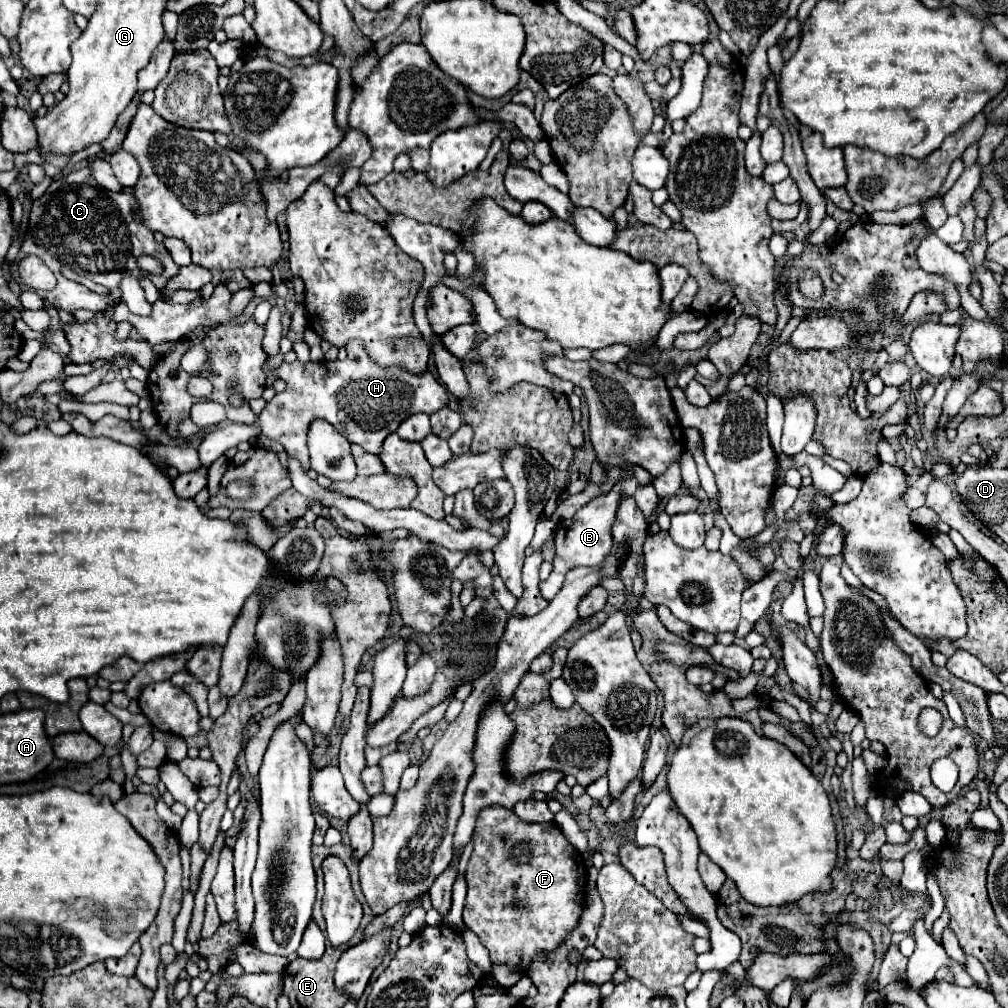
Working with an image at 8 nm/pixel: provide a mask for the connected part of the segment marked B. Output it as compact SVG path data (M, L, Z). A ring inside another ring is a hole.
M625 466L625 468L631 468L635 472L635 476L627 482L621 482L617 484L609 494L601 494L597 498L593 498L589 504L585 504L583 508L579 508L575 512L575 516L571 518L571 524L567 528L563 528L561 532L555 532L555 546L557 546L557 554L555 554L555 560L553 560L553 572L549 574L547 580L541 582L541 594L545 600L553 600L553 596L561 590L563 582L565 582L565 574L577 566L597 566L605 560L605 556L609 554L609 550L613 548L613 538L611 538L611 524L615 520L615 512L617 512L617 506L619 506L619 500L621 500L621 494L629 494L633 496L637 486L645 486L653 480L653 476L643 470L641 466Z

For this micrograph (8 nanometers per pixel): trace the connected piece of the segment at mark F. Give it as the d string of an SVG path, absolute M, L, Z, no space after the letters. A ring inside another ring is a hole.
M487 806L479 812L475 824L475 848L467 864L467 900L463 908L463 922L489 950L491 962L509 964L519 974L525 974L533 956L553 950L577 926L585 906L585 872L587 868L581 852L577 852L565 840L555 822L521 822L517 816L513 816L511 808ZM519 842L529 844L533 854L531 862L523 866L517 866L509 860L509 852Z

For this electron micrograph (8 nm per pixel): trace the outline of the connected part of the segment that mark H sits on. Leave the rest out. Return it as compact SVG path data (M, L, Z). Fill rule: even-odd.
M357 340L347 344L345 360L305 364L299 360L291 364L281 362L275 372L265 364L263 372L265 376L275 374L287 384L287 388L285 392L275 394L275 398L267 402L259 414L261 432L271 440L281 442L285 452L295 456L305 470L309 470L309 450L305 448L307 430L313 420L329 422L351 444L359 444L367 452L379 454L383 440L393 434L405 418L417 412L433 414L449 402L449 394L445 398L445 388L429 370L425 370L425 374L409 374L409 370L401 370L401 366L377 366L373 358L369 358L365 346Z

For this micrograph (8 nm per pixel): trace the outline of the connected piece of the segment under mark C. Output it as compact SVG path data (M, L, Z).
M89 168L53 180L47 192L33 202L21 254L35 254L47 264L57 264L57 268L69 266L77 274L107 286L111 292L117 288L123 276L141 276L137 258L143 254L153 256L163 264L163 274L157 276L163 282L169 282L169 278L173 278L173 274L179 270L165 246L155 242L153 232L145 230L141 222L133 222L133 196L125 192L115 194L101 188Z

